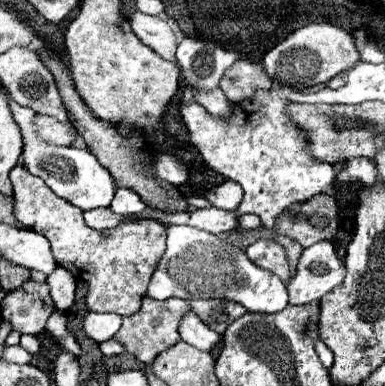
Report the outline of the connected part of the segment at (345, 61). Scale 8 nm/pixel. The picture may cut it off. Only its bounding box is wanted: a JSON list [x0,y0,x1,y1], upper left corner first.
[263,24,359,88]

